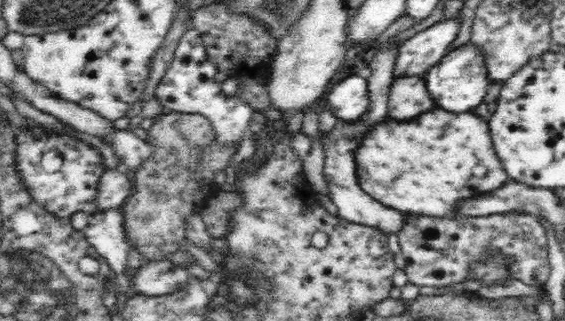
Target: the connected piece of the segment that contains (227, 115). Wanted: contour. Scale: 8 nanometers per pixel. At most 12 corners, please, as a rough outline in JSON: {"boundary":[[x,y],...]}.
{"boundary":[[194,26],[180,36],[154,100],[244,140],[256,108],[228,96]]}

